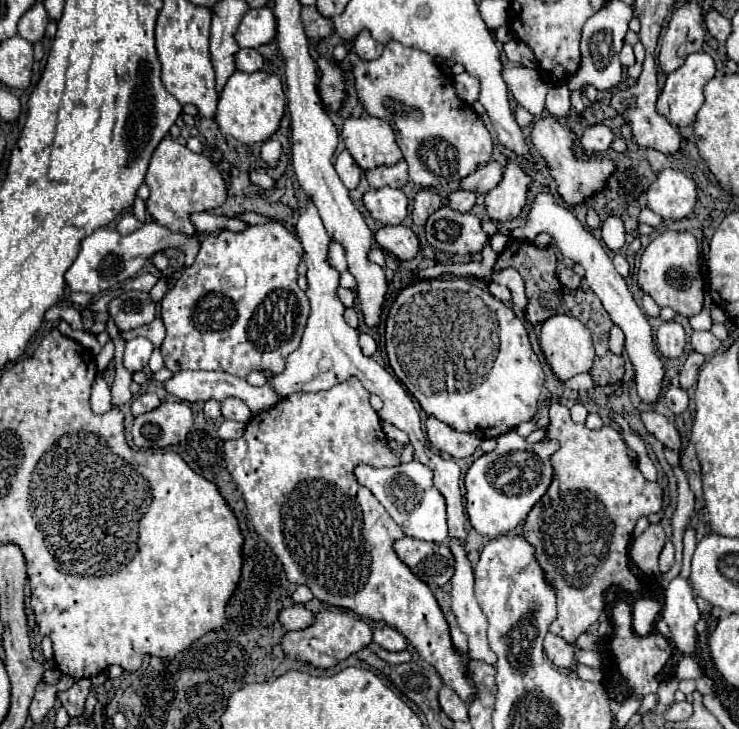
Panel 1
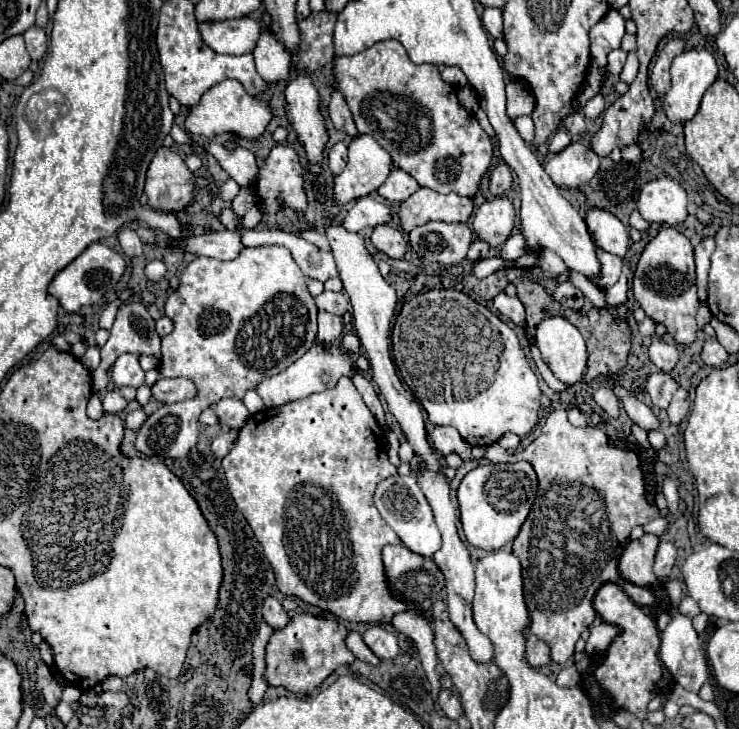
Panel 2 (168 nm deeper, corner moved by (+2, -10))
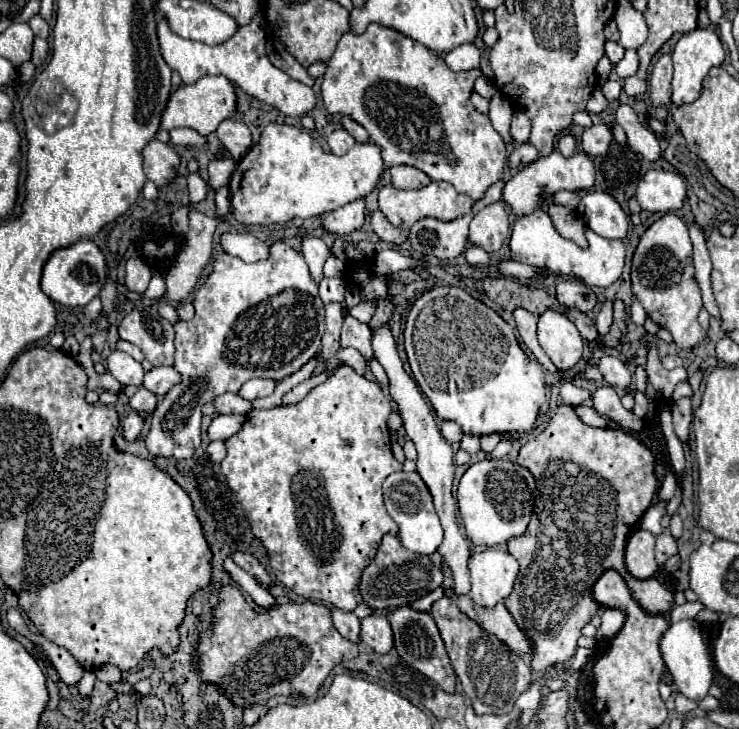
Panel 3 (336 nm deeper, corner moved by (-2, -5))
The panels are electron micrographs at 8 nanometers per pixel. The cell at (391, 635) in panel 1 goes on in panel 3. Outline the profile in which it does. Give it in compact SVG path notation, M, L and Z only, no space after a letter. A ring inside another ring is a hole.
M374 613L366 619L362 619L362 631L360 639L364 645L374 649L376 653L388 653L394 647L394 635L388 619L380 613Z

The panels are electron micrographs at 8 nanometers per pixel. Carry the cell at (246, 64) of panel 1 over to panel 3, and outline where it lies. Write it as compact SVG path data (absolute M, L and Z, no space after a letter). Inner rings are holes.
M256 13L248 25L240 27L236 31L236 35L234 35L234 41L226 41L226 43L214 45L214 47L176 35L170 29L168 19L164 15L158 15L156 23L158 23L158 31L156 33L158 33L162 57L164 57L164 61L168 63L168 67L172 71L180 73L184 85L192 85L200 77L206 77L206 75L224 75L230 81L238 83L238 87L242 91L246 91L248 95L252 95L258 101L264 101L264 103L276 107L284 115L302 117L314 107L314 91L310 87L306 87L304 83L292 79L284 71L276 69L268 61L266 47L264 47L266 31L264 31L264 15L262 13Z

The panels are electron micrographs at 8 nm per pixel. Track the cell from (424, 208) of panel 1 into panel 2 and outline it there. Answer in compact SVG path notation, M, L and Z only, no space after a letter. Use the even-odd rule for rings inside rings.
M418 188L410 198L400 202L398 216L404 232L422 226L430 220L442 222L466 222L474 206L470 198L458 196L456 192L438 194L430 188Z

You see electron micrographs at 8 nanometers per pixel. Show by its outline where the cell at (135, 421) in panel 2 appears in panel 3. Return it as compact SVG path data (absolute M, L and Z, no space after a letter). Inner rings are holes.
M132 411L132 413L124 419L124 437L126 437L128 441L134 441L134 439L140 435L142 427L144 427L142 415L136 413L136 411Z

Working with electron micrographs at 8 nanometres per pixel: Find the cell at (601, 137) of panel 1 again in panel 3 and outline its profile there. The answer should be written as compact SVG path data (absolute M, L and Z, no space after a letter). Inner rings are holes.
M554 149L548 157L540 157L536 163L532 163L530 167L514 175L504 185L502 199L512 207L516 215L528 215L540 207L540 197L538 197L540 191L546 191L546 193L556 193L562 189L580 191L580 189L590 189L592 185L594 185L594 163L582 149L578 149L572 157L564 157L560 151Z

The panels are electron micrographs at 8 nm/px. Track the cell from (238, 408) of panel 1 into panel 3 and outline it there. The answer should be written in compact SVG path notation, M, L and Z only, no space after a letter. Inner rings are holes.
M224 393L214 399L218 413L236 413L236 415L248 415L252 411L252 403L242 399L236 393Z

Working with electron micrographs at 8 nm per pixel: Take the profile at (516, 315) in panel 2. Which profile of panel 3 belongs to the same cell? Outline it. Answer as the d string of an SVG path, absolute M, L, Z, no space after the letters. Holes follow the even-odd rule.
M516 307L516 309L512 311L512 315L514 315L514 321L516 321L516 327L518 327L518 333L520 333L522 341L528 345L528 349L534 353L534 357L536 357L548 371L558 371L558 369L554 367L554 363L548 359L548 355L544 353L544 349L540 347L538 339L536 339L536 323L538 323L538 317L532 315L532 313L528 313L528 311L522 309L522 307Z

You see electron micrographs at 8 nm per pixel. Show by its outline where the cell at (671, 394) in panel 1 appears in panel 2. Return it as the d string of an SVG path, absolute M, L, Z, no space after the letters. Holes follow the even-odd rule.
M650 374L648 382L646 382L646 392L650 394L652 402L662 410L668 408L670 400L678 388L680 388L678 382L670 374Z

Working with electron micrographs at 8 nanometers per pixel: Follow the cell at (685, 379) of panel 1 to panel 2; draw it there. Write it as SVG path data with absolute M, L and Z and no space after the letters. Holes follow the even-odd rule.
M678 388L678 392L674 394L670 406L668 406L668 418L674 426L678 426L686 416L688 416L688 408L690 408L690 398L688 392L684 388Z

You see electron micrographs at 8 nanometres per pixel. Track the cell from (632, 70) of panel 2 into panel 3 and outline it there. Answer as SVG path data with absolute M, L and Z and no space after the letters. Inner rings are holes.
M628 49L626 55L624 55L624 59L614 69L616 69L616 73L618 73L620 79L632 77L638 71L638 53L636 53L636 49Z

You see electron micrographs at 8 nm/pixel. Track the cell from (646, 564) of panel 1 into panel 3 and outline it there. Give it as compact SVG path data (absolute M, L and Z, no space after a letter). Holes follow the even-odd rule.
M640 529L630 535L624 561L632 577L650 579L658 571L658 565L654 561L654 543L656 535L652 535L650 531Z

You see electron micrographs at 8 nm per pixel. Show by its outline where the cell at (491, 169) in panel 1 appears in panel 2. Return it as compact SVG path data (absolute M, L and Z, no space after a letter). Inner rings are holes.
M500 162L490 174L490 192L494 196L502 196L512 186L512 170L506 162Z

